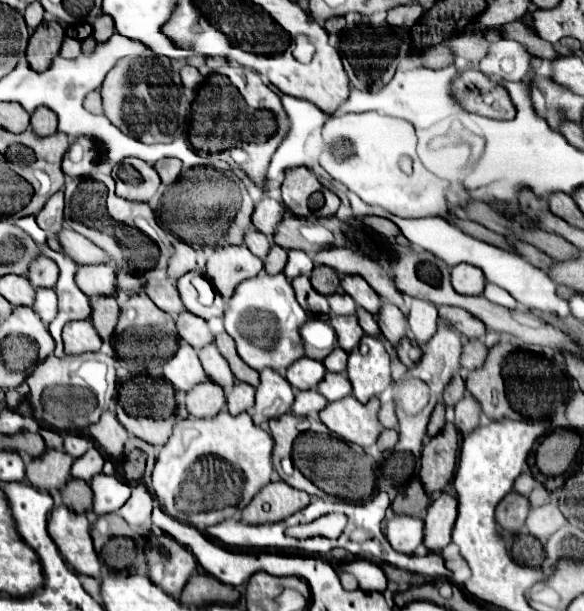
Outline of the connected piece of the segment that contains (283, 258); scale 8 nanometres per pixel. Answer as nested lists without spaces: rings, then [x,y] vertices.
[[[272,245],[272,251],[270,251],[268,257],[264,259],[264,269],[266,269],[268,275],[282,273],[284,267],[286,267],[286,261],[288,261],[288,251],[284,251],[282,247]]]

